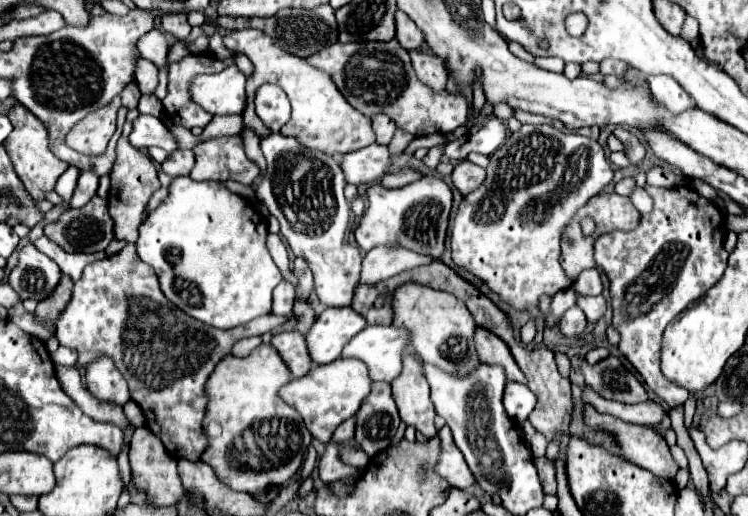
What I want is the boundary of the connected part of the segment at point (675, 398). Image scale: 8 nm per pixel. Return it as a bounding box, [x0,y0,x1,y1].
[595,186,727,408]

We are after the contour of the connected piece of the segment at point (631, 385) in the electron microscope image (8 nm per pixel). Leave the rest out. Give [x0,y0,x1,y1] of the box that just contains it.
[581,356,649,404]

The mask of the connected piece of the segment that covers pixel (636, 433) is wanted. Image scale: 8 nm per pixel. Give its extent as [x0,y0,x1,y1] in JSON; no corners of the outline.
[583,404,677,478]

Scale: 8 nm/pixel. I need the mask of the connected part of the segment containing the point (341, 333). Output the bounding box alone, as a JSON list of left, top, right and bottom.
[305,308,367,364]

